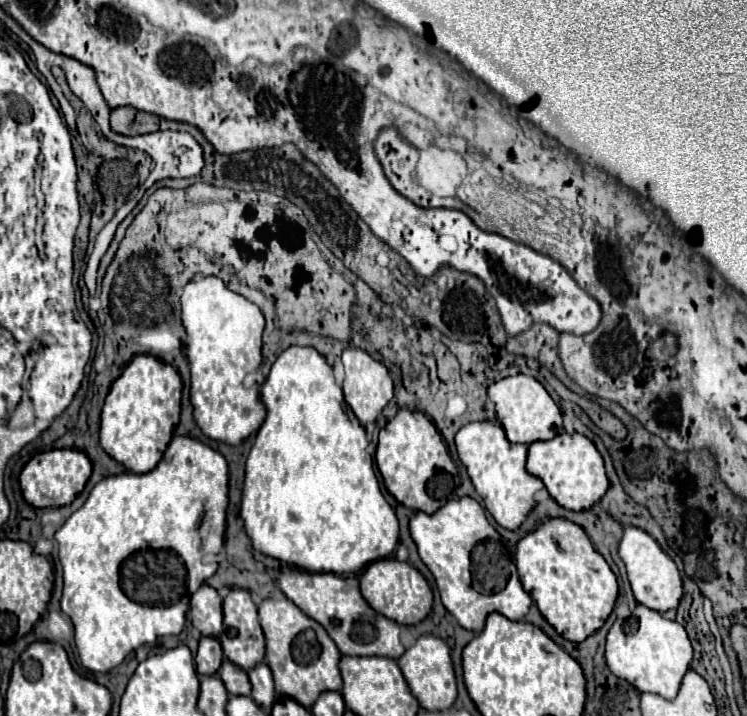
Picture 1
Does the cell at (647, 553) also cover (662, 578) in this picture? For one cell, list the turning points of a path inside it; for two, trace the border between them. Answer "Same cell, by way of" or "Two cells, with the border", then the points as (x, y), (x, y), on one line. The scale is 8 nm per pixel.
Same cell, by way of (658, 565)

